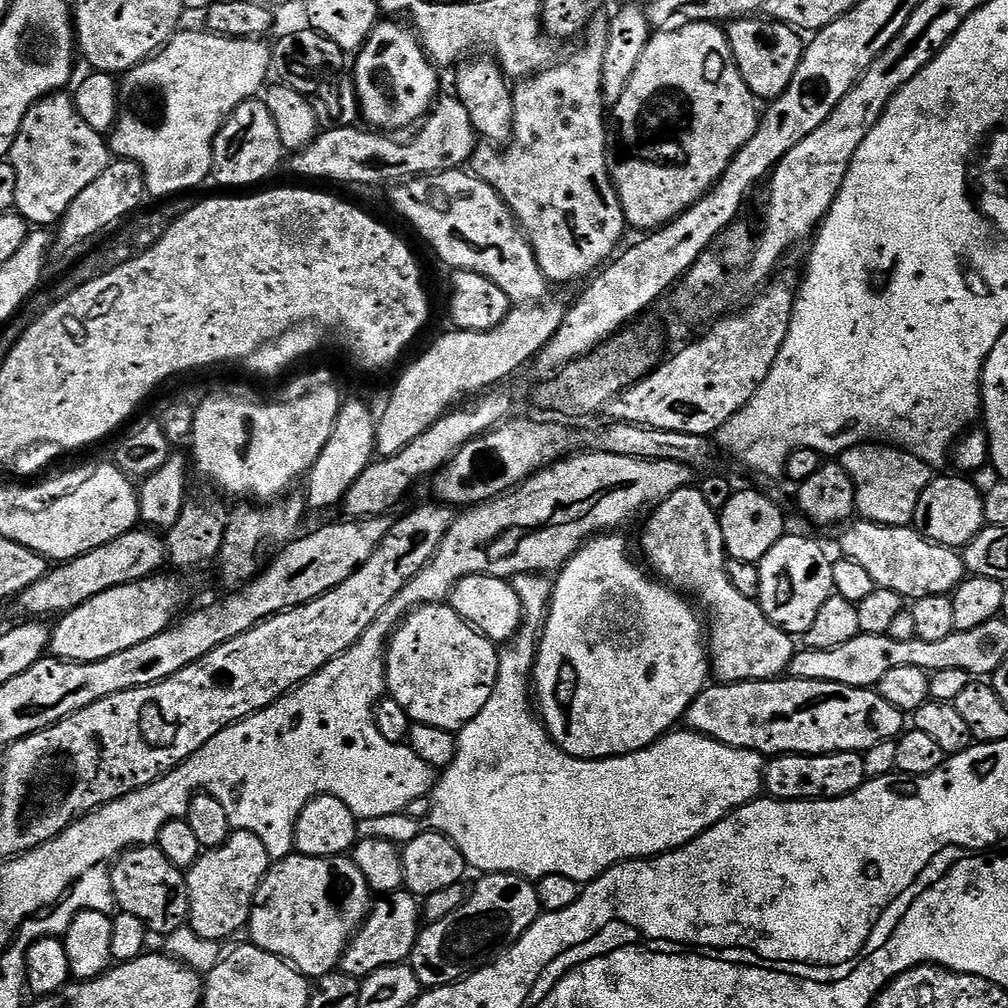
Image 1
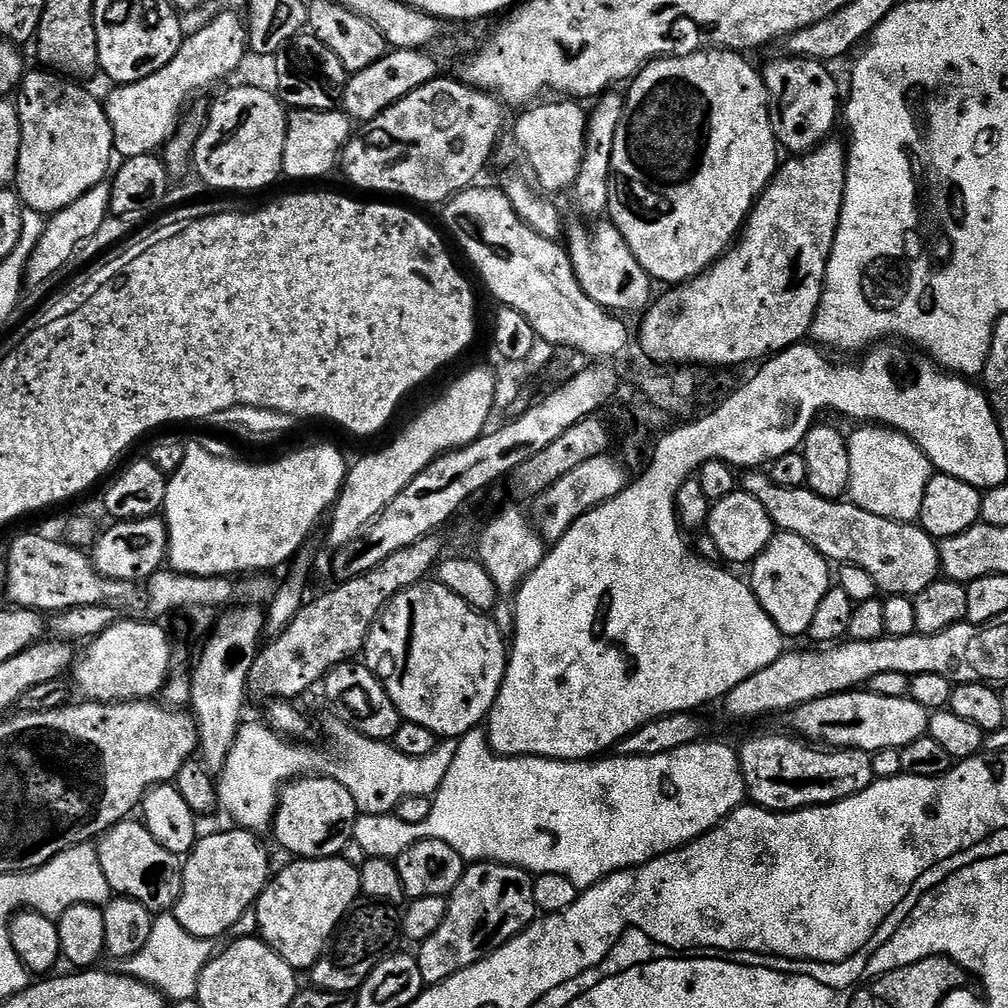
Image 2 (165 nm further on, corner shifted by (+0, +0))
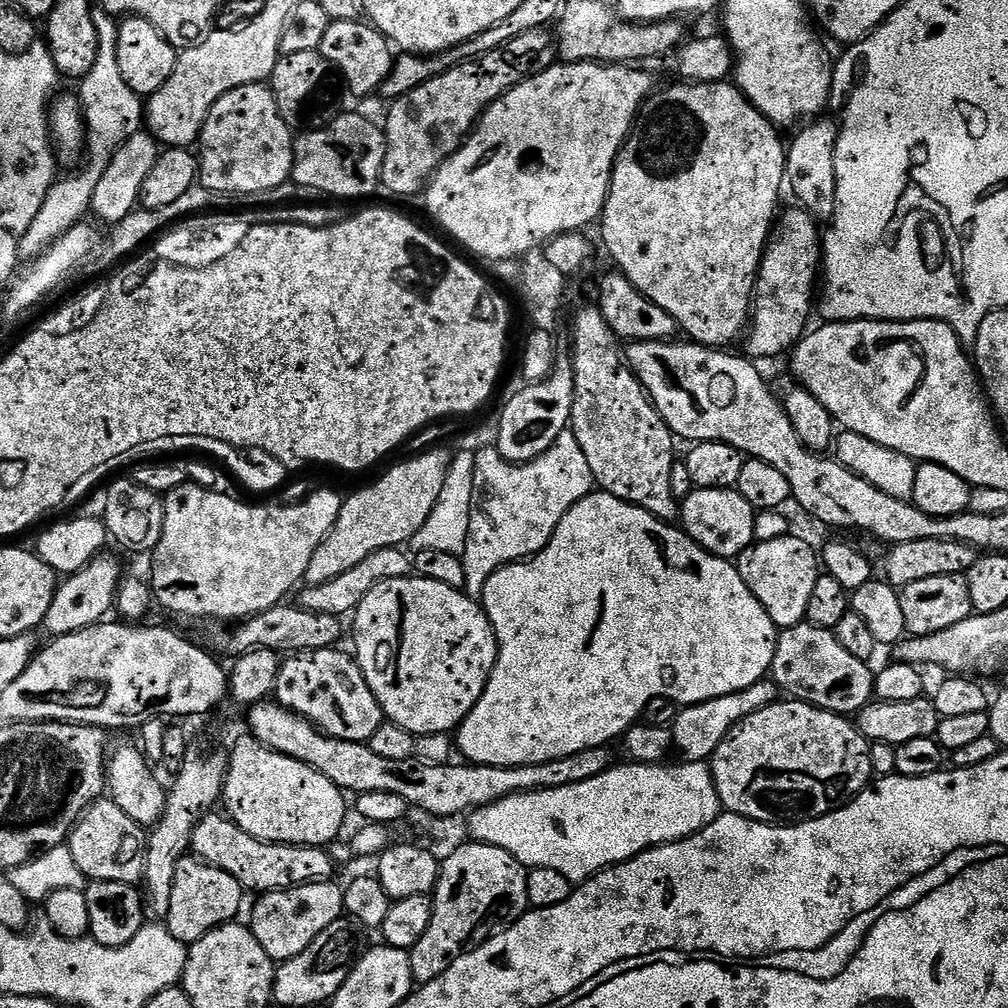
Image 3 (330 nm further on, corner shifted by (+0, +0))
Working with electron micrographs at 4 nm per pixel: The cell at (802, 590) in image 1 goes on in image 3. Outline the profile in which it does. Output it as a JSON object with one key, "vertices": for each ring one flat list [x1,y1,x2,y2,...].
{"vertices":[[787,534,774,538,773,541,753,543,751,548,747,548,738,557,738,567,746,586,750,586,754,598,758,598,758,602,762,602,766,614,770,614,770,618,780,630,793,628,795,624,805,623,810,598,814,591,814,582,818,582,818,578,822,575,822,564,818,559,817,549,815,552,802,537,794,535]]}

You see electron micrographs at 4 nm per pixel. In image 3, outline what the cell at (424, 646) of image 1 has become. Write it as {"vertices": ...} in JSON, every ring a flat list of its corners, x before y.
{"vertices":[[411,574,406,577,387,580,378,586,374,586,374,590,370,590,370,594,366,594,366,598,362,598,362,602,356,607,354,613,354,621,355,620,356,652,354,651,354,659,357,666,362,670,362,674,370,686,374,698,379,702,385,717,387,717,391,723,410,730,413,736,417,738,442,735,444,733,455,733,460,723,470,714,470,710,474,710,478,698,482,698,482,694,488,685,490,674,496,665,496,635,494,634,492,624,488,620,488,616,484,612,483,607,481,607,473,597,469,596,467,592,461,589,442,586,442,582,434,582,433,580,427,580,421,576]]}

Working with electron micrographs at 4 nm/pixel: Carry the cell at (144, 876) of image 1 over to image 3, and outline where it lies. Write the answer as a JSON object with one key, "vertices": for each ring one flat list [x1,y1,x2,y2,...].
{"vertices":[[101,798,84,811,80,821,72,827,66,846,74,854,74,863,89,881,122,882,139,885,144,878,146,832,134,818,130,818,110,798]]}

